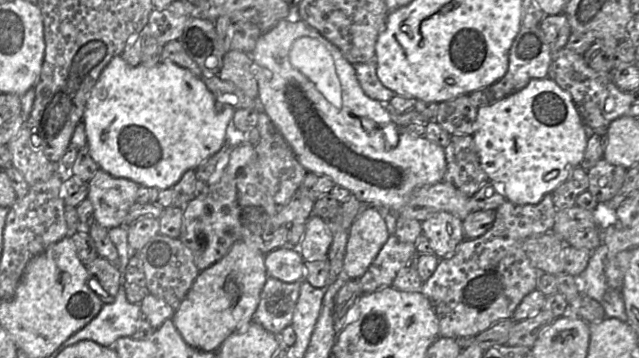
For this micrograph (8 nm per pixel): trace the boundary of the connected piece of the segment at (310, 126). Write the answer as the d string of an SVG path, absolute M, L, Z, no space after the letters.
M299 18L281 20L274 28L258 39L251 58L255 65L255 78L258 82L258 102L272 120L276 129L289 144L301 165L308 171L330 177L336 185L348 189L365 206L385 208L394 213L399 212L408 202L412 192L420 187L443 181L446 172L445 150L442 146L410 132L407 126L401 124L380 101L368 97L361 88L354 66L348 62L338 47L322 36L316 29Z

